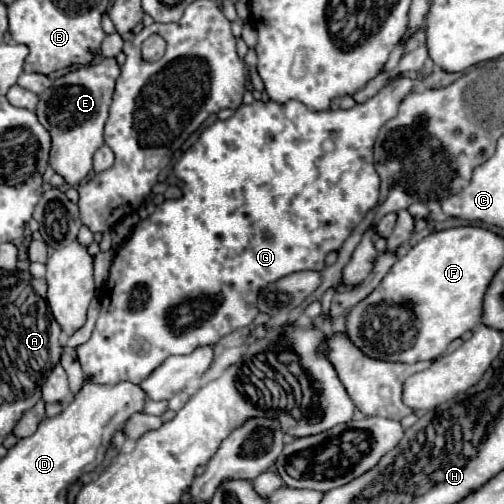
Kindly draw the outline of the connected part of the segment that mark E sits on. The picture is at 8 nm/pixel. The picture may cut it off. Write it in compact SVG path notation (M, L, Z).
M103 59L97 65L75 69L59 79L39 95L37 119L51 135L51 161L55 173L59 173L67 185L77 187L93 169L93 155L103 145L103 125L111 105L115 79L119 77L119 65L115 59Z

